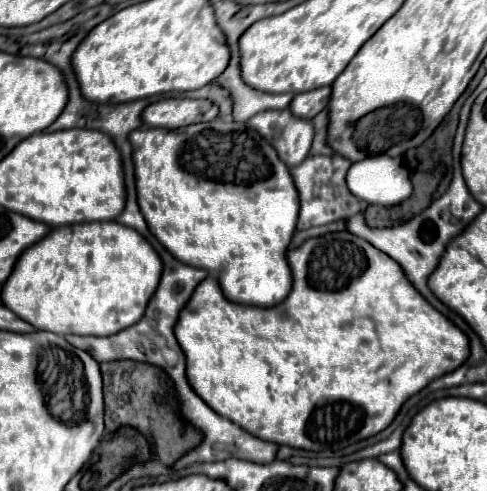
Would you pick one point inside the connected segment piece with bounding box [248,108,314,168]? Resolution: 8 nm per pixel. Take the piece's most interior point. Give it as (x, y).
(291, 136)

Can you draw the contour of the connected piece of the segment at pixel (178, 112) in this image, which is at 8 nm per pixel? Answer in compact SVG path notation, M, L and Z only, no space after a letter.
M164 98L144 108L142 122L150 128L182 128L196 122L210 122L218 116L218 106L208 100Z

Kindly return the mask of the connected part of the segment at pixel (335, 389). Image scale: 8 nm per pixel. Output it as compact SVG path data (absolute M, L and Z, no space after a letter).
M332 232L318 238L310 238L300 248L294 248L288 252L288 264L292 270L292 290L284 302L270 308L232 304L222 296L216 278L208 276L196 286L186 306L180 310L180 318L174 326L174 336L186 356L186 378L192 390L216 414L232 420L234 424L240 424L252 436L274 442L274 444L286 444L292 448L302 448L302 450L312 450L312 452L338 450L338 448L350 446L358 440L364 440L368 436L382 432L394 420L400 406L412 394L422 390L428 382L432 382L432 378L438 378L440 374L456 370L468 358L468 338L462 334L462 330L458 330L450 320L446 320L438 310L434 310L412 288L412 284L404 280L400 266L396 266L392 258L388 258L386 254L380 254L380 250L376 250L362 238L356 238L350 232Z

